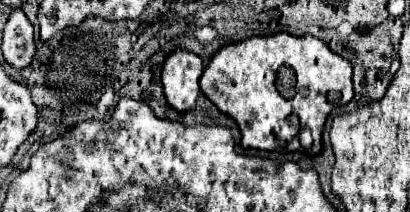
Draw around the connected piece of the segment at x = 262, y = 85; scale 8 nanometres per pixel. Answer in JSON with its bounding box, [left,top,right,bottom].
[201,33,353,155]

